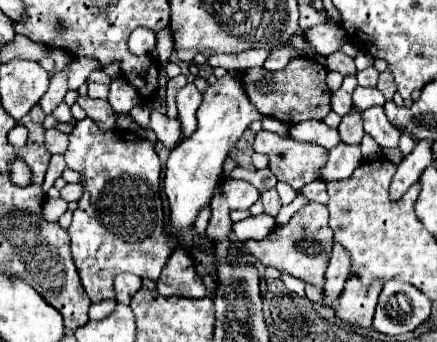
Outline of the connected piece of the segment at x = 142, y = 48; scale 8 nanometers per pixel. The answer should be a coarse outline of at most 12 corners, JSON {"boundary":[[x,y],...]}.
{"boundary":[[136,28],[128,46],[134,54],[150,54],[156,34],[148,28]]}

